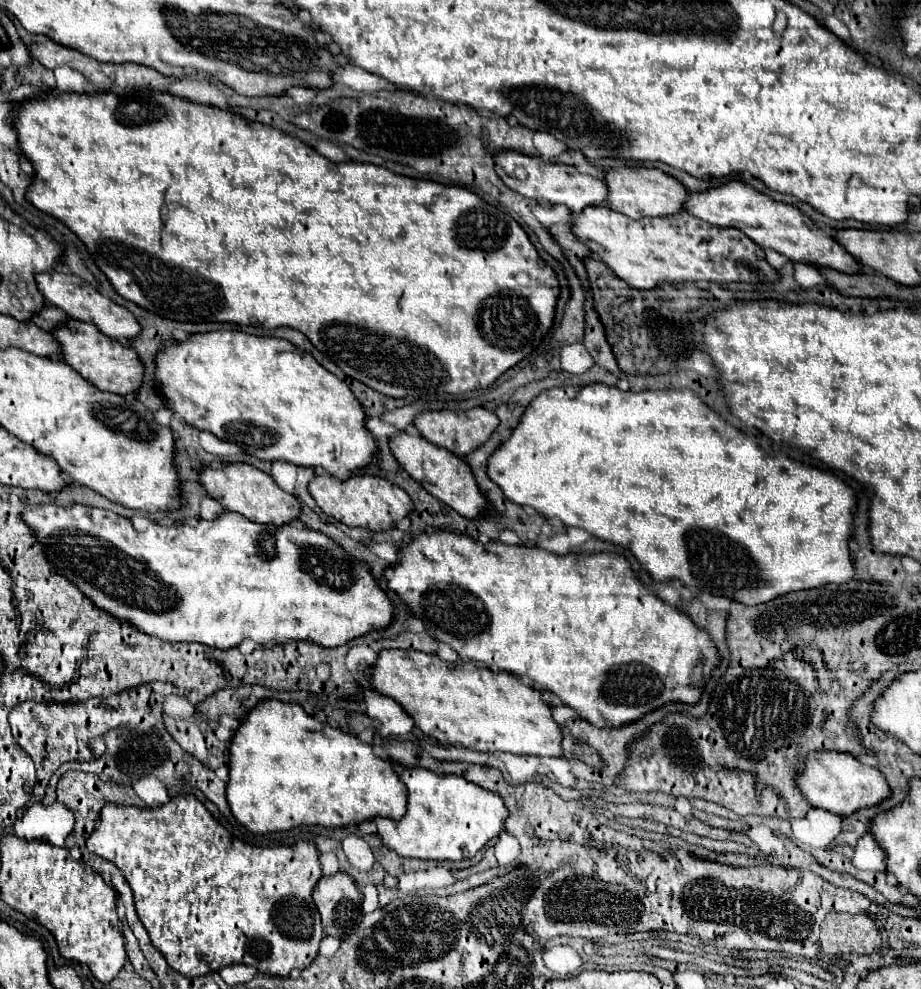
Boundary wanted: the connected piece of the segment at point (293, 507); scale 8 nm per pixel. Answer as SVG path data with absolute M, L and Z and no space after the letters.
M228 463L218 469L202 467L198 471L198 475L200 475L202 487L206 489L206 493L212 499L216 499L224 509L244 515L248 521L284 525L284 523L296 521L300 515L298 499L294 495L282 491L264 471L258 471L256 467L252 467L248 463Z

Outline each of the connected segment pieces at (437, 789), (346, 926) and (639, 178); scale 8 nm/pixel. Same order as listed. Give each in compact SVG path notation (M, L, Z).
M406 767L400 773L400 781L406 783L408 789L408 807L406 815L398 821L374 817L378 831L376 835L388 847L400 857L414 857L414 859L432 859L432 861L460 861L460 859L472 859L492 837L496 837L504 829L504 821L508 817L508 809L504 807L504 801L494 795L492 791L484 791L482 787L476 787L464 777L458 775L438 775L422 767Z
M346 873L322 877L314 887L314 903L322 917L324 935L348 939L358 927L362 913L362 895L354 879Z
M648 167L604 169L604 185L608 189L608 195L606 195L608 207L630 219L662 217L662 215L678 213L682 211L682 203L686 199L686 191L682 183L678 183L674 177L666 175L660 169L648 169Z

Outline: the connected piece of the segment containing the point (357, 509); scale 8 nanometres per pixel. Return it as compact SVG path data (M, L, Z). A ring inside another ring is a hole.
M320 473L308 483L308 491L318 503L318 507L334 521L340 521L348 527L364 527L370 531L390 529L398 519L406 517L414 509L412 499L404 489L368 473L352 475L352 479L346 481L340 481L330 473Z

